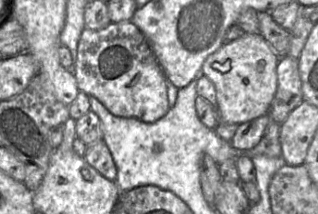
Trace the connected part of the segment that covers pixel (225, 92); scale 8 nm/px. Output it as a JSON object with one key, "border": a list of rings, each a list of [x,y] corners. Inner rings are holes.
{"border":[[[244,33],[231,42],[225,42],[217,51],[204,61],[201,74],[214,85],[217,99],[217,111],[220,122],[241,125],[258,117],[269,114],[271,103],[277,90],[277,64],[280,57],[260,34]]]}

